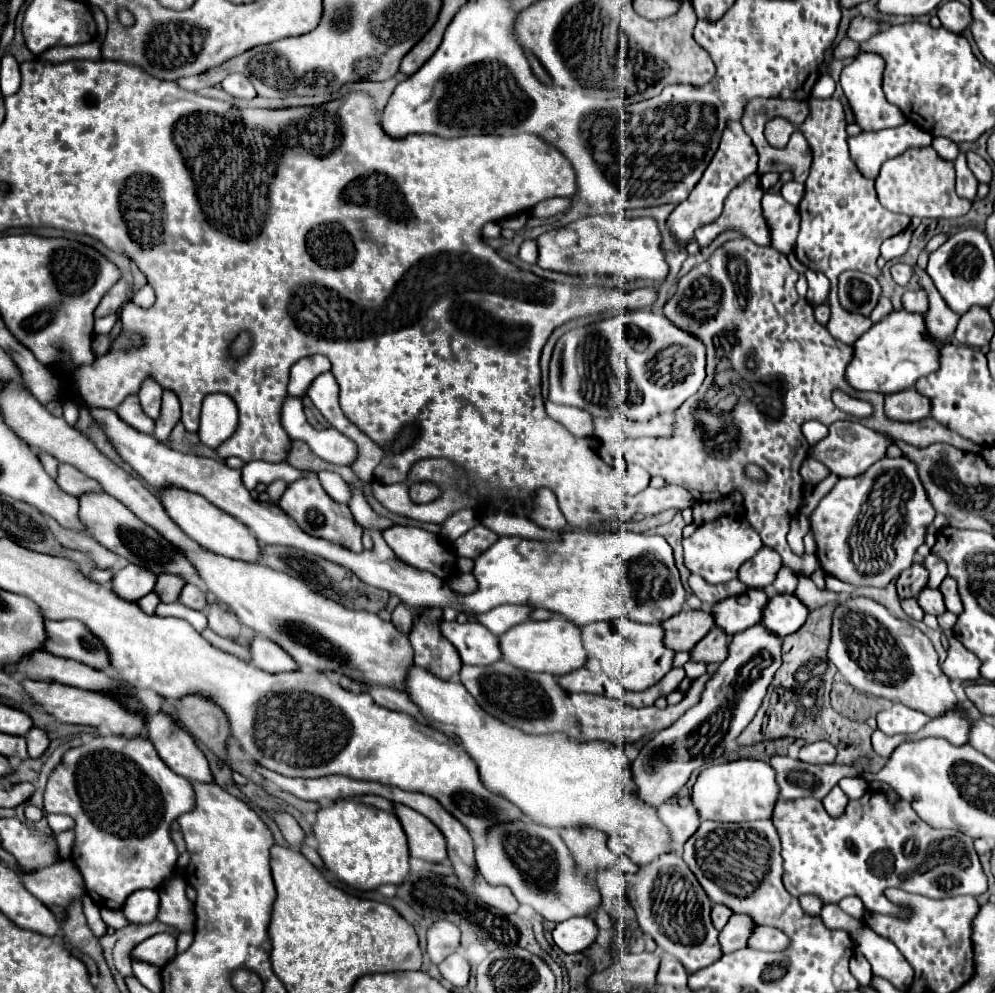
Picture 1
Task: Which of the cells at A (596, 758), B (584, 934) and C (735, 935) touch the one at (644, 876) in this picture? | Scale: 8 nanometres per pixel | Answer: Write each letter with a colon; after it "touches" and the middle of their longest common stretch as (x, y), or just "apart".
A: touches (658, 857)
B: apart
C: touches (718, 943)

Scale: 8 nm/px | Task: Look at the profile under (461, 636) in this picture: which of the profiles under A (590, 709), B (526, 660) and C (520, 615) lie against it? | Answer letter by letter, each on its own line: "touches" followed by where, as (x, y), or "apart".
A: touches (482, 665)
B: touches (500, 648)
C: touches (487, 629)

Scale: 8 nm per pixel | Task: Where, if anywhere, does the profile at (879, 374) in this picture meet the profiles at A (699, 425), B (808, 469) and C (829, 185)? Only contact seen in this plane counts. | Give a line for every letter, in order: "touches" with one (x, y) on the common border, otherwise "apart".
A: touches (851, 385)
B: apart
C: touches (862, 334)

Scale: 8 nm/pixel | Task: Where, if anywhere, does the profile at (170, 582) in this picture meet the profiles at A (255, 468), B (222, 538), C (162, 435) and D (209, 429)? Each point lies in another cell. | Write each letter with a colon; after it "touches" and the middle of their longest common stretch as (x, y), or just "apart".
A: apart
B: apart
C: apart
D: apart

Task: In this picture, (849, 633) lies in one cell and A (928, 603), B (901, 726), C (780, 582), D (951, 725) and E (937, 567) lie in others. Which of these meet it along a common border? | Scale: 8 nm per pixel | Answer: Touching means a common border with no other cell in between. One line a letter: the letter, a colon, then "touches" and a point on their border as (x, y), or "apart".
A: apart
B: touches (912, 708)
C: apart
D: touches (945, 711)
E: apart

